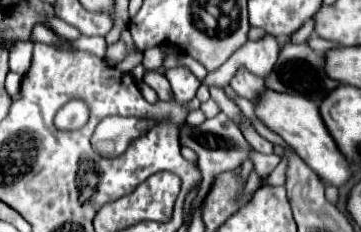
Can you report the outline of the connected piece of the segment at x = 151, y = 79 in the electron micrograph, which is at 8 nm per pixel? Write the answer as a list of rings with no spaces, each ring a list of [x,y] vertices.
[[[146,71],[144,77],[142,77],[142,81],[144,81],[146,85],[150,85],[150,87],[158,93],[158,97],[160,97],[162,101],[170,101],[170,99],[172,99],[170,83],[168,83],[168,79],[166,79],[162,73],[158,73],[158,71]]]

